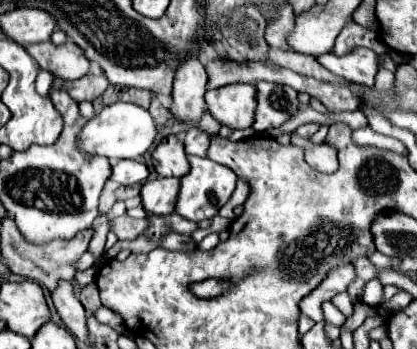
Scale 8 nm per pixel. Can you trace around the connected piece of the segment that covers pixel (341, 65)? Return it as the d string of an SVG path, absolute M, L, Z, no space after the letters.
M355 47L351 53L341 57L335 53L325 53L325 55L319 55L317 61L333 75L367 87L373 85L373 79L377 73L377 55L365 47Z

